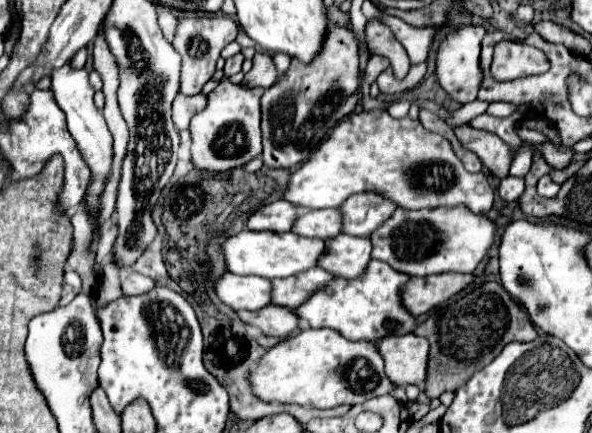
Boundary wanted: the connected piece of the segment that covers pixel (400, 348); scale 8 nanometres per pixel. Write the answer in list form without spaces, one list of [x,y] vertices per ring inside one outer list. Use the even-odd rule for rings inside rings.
[[[414,333],[404,337],[386,337],[378,343],[378,351],[386,363],[386,375],[396,385],[418,385],[426,383],[428,367],[428,341]]]

